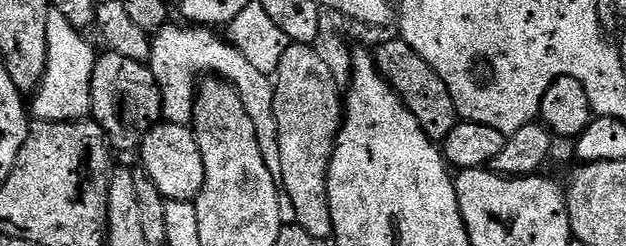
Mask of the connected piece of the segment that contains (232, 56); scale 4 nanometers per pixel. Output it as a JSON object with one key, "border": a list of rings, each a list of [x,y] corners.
{"border":[[[208,28],[184,29],[188,30],[169,29],[167,31],[167,34],[169,33],[168,82],[166,78],[166,92],[162,96],[163,121],[188,126],[192,121],[192,107],[198,89],[198,79],[201,76],[223,78],[238,92],[242,104],[246,104],[246,112],[250,112],[250,120],[254,120],[254,128],[258,132],[258,140],[266,164],[272,171],[279,171],[282,152],[278,144],[278,132],[274,120],[273,79],[269,75],[258,72],[258,69],[254,68],[229,41],[221,35],[221,39],[216,35],[219,33]]]}

